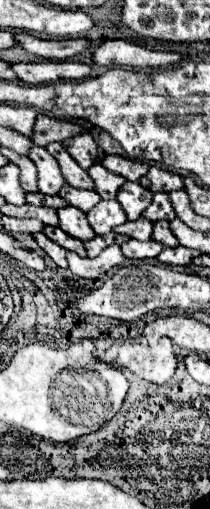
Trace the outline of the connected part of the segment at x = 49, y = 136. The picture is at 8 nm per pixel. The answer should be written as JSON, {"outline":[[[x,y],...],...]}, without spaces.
{"outline":[[[38,114],[30,140],[36,146],[46,146],[50,142],[62,142],[68,136],[76,136],[80,132],[86,132],[86,128],[82,128],[82,126],[78,126],[74,122],[56,120],[56,118],[50,118],[46,114]]]}

